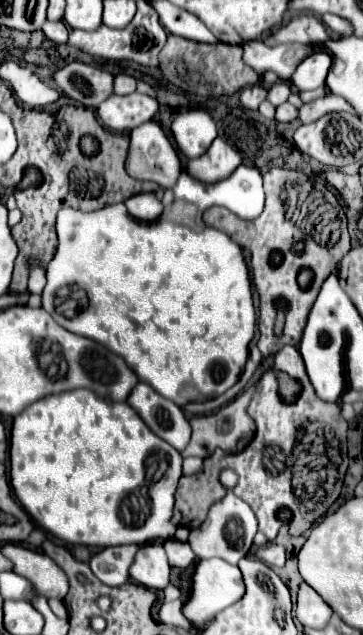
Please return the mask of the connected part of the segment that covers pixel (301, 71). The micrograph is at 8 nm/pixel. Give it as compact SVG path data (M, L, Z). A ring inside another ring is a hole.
M316 51L308 55L302 65L296 67L296 71L290 77L290 83L296 91L308 91L308 89L318 89L324 87L328 69L330 69L332 57L326 51Z

